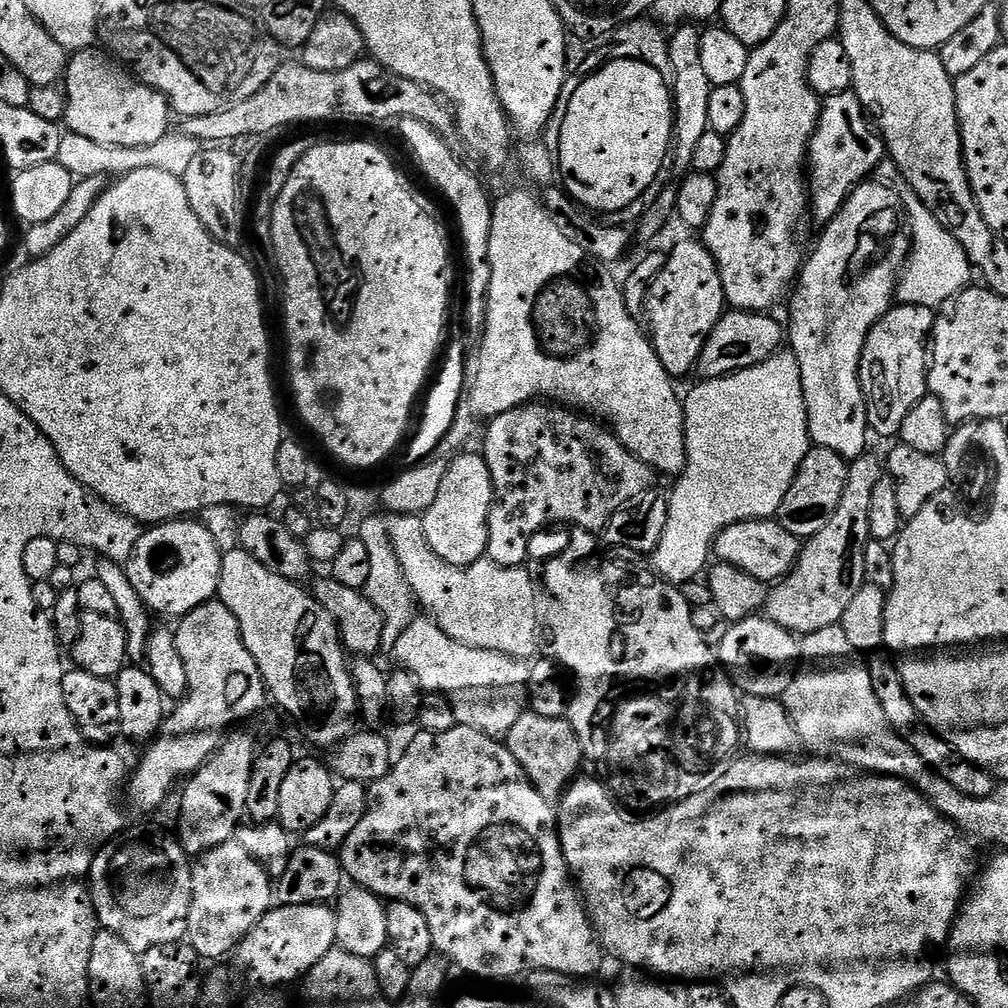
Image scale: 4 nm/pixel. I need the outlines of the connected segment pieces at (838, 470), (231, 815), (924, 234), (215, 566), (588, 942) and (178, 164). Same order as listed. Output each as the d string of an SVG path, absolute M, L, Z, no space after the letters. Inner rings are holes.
M809 447L806 458L802 458L802 466L798 466L798 474L794 482L790 482L790 490L786 490L786 498L782 498L782 506L778 519L790 534L807 538L818 534L830 518L838 510L842 502L842 490L846 490L849 461L839 456L833 448Z
M229 735L227 739L221 743L220 748L216 751L213 756L209 756L208 760L202 767L196 772L193 772L191 776L187 777L186 783L188 784L184 788L184 793L180 796L180 832L178 831L178 839L181 846L184 848L184 853L189 858L199 858L210 850L214 850L218 846L229 843L235 837L237 828L241 827L242 821L246 816L246 793L248 787L250 787L250 770L252 769L252 763L256 761L256 753L258 751L257 745L252 745L252 740L248 736L232 736Z
M890 158L880 161L875 173L875 179L880 182L890 182L891 187L900 194L900 203L904 205L907 223L910 225L912 237L912 251L908 254L908 262L904 265L903 273L896 285L895 299L902 304L926 306L939 310L956 299L958 293L964 291L973 283L974 269L968 260L966 250L954 238L938 218L934 218L932 211L921 202L918 194L914 194L911 186L904 182L904 175Z
M196 518L169 520L167 524L149 527L134 546L132 557L128 559L126 565L130 586L138 590L144 605L157 617L173 616L173 618L185 616L187 612L193 612L207 600L213 599L220 590L221 570L222 553L214 542L214 534L210 534L210 530L206 530L206 526Z
M457 724L454 730L442 734L430 734L423 730L408 744L404 753L395 757L393 766L382 778L371 781L368 789L368 809L366 818L351 832L350 838L340 848L338 859L344 875L353 885L370 890L385 902L406 902L422 914L430 925L433 949L445 961L457 964L464 972L472 976L481 976L484 980L508 980L511 976L523 977L530 972L561 972L563 976L573 978L592 978L606 957L605 949L598 939L598 933L589 917L585 901L568 870L568 863L560 845L558 812L553 801L542 798L530 782L522 766L508 749L507 743L482 734L465 724Z
M172 130L158 142L148 146L112 146L93 139L84 138L82 134L65 131L62 143L58 146L55 163L62 166L76 180L106 176L119 178L134 170L166 170L166 174L174 174L183 178L186 170L194 163L194 158L202 151L199 140L185 136L183 131Z

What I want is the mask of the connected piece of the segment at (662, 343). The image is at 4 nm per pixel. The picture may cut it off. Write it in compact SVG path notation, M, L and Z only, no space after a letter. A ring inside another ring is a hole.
M699 239L684 240L681 244L674 245L672 252L667 253L667 258L666 266L662 266L662 274L658 274L658 278L654 278L654 282L648 288L646 313L648 312L648 320L652 323L652 332L650 328L652 348L658 354L668 375L679 378L699 365L702 346L706 346L706 340L710 338L714 326L723 318L726 301L718 266L708 247Z

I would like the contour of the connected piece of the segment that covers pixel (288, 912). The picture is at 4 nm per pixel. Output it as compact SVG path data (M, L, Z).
M327 903L281 904L269 908L268 913L248 931L236 949L234 959L248 971L249 978L256 984L292 984L296 979L307 977L309 970L326 958L329 950L337 947L337 934L335 907Z

